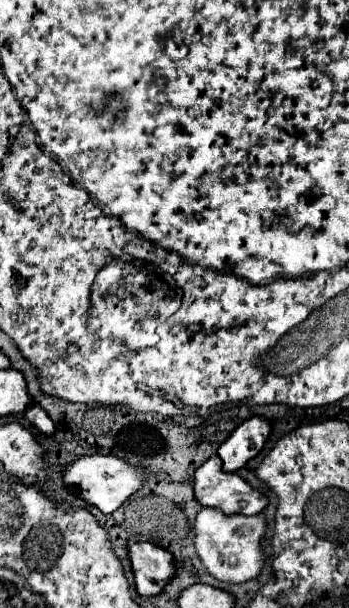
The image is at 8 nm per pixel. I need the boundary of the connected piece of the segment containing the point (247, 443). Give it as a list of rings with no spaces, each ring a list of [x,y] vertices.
[[[251,417],[241,427],[229,435],[229,439],[219,447],[219,457],[223,459],[225,471],[241,469],[249,459],[257,457],[271,435],[271,423],[265,417]]]

